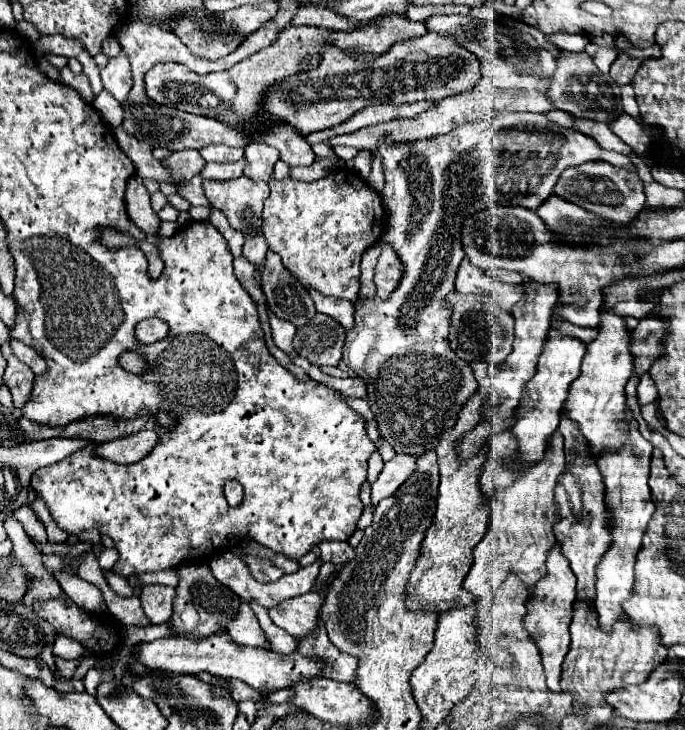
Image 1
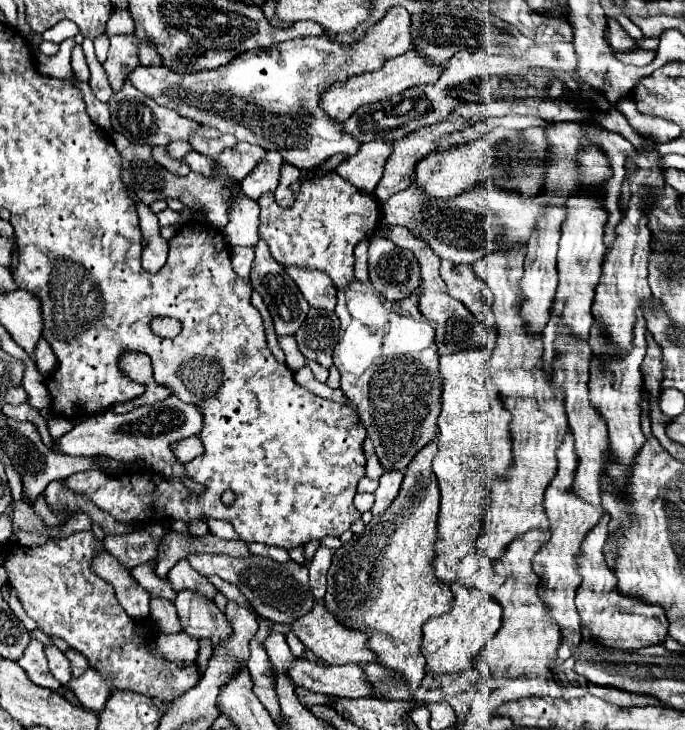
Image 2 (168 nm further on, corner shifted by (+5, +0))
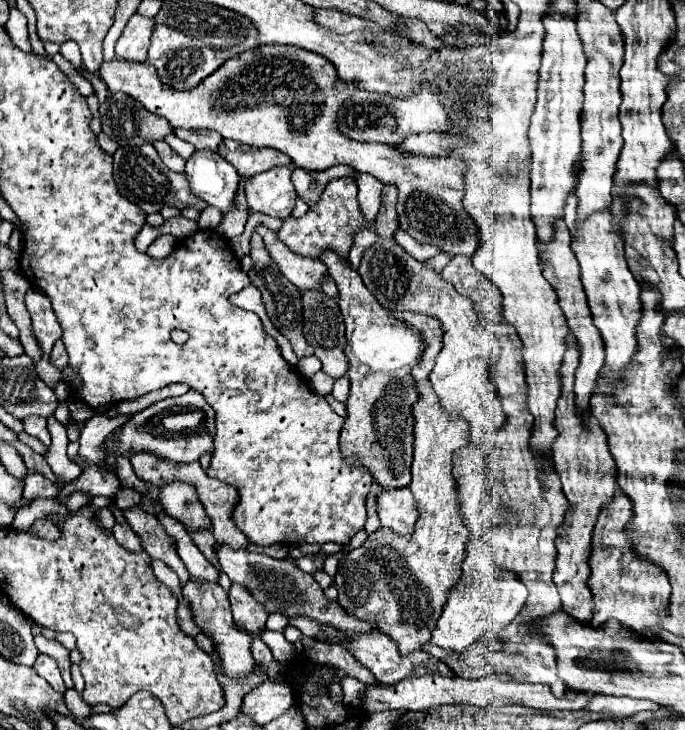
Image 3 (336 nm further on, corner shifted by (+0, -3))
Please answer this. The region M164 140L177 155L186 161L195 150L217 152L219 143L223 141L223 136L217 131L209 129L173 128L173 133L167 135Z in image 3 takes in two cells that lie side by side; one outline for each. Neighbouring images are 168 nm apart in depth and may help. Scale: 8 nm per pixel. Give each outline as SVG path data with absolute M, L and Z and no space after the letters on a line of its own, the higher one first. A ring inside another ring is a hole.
M173 128L172 135L176 135L182 141L193 144L196 150L210 150L217 152L219 143L223 141L221 136L215 130L194 129L188 130L183 128Z
M169 134L164 140L169 144L169 147L171 147L177 155L183 157L185 161L189 159L189 156L193 155L196 150L196 147L193 146L193 144L182 141L182 139L179 139L176 135Z

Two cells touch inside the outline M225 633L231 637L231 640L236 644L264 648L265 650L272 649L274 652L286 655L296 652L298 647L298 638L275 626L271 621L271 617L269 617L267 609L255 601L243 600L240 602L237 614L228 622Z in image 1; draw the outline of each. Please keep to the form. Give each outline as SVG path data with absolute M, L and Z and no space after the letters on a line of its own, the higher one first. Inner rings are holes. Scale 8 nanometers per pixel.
M241 601L237 614L228 622L225 633L236 644L255 648L271 649L271 644L261 629L257 616L253 613L250 601Z
M250 601L250 606L258 618L261 629L265 631L272 651L286 655L297 651L298 638L275 626L266 608L263 608L263 606L260 606L255 601Z

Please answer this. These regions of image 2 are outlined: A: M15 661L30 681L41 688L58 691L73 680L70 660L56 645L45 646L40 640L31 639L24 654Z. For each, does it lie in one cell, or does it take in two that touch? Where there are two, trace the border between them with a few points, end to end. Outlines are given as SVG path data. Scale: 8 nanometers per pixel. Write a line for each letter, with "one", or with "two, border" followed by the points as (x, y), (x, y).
A: two, border (45, 646), (44, 653), (49, 672), (61, 685)

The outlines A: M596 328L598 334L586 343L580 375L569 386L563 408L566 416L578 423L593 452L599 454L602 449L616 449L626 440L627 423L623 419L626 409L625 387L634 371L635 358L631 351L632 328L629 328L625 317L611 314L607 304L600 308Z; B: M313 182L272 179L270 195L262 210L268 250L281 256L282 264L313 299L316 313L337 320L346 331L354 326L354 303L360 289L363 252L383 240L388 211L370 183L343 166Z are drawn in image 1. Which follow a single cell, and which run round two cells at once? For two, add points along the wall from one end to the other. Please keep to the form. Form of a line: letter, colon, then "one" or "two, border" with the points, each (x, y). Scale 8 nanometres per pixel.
A: one
B: two, border (307, 290), (316, 288), (324, 295), (348, 299), (354, 302)

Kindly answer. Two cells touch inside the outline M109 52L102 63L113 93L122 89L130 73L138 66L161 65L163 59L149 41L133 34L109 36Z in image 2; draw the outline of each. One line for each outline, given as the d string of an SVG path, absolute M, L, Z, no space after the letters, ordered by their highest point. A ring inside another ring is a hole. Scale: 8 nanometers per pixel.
M120 34L109 36L109 52L102 63L113 93L122 89L130 73L141 63L138 61L137 36Z
M137 37L137 48L138 48L138 61L144 66L155 66L161 65L163 59L161 59L160 54L149 41Z

